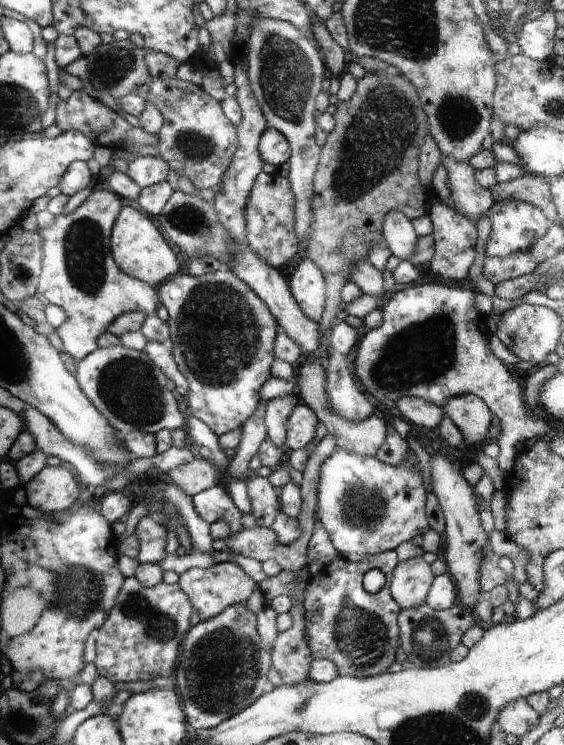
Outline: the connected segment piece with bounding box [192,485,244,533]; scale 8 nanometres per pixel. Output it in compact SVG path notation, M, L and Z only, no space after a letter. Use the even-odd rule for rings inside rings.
M218 485L197 493L193 498L194 509L199 517L212 525L224 520L231 529L231 533L238 533L241 529L242 514L236 509L227 490Z

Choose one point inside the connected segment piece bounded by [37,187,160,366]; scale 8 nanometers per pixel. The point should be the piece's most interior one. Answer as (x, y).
(80, 275)

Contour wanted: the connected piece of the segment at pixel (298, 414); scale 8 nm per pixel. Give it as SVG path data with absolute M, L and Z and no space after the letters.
M302 402L294 406L288 419L288 436L284 445L286 452L310 445L318 424L316 416L308 406L302 406Z

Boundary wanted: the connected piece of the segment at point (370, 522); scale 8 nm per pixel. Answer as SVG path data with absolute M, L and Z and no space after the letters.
M338 449L334 452L333 456L330 456L321 469L320 483L318 486L319 492L317 495L317 518L320 523L325 526L326 533L332 538L333 545L336 546L339 556L345 557L349 554L361 554L364 556L378 555L379 553L388 553L389 551L396 551L397 547L404 542L410 541L418 536L423 536L426 532L429 532L429 520L428 514L425 512L425 508L428 506L426 492L423 488L422 474L418 469L417 460L414 464L406 464L398 466L391 466L385 464L384 461L380 461L376 456L363 456L355 453L348 453L346 450Z

